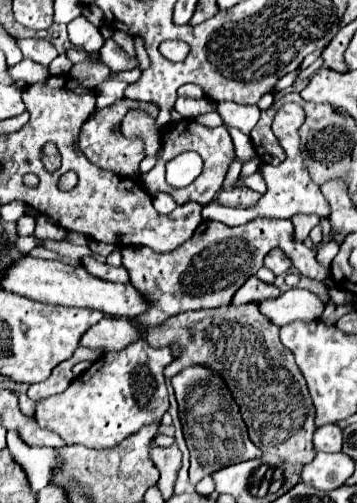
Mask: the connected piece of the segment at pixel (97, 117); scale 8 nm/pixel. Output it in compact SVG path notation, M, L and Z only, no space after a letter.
M119 99L115 101L113 105L97 111L91 119L87 119L81 127L81 133L79 133L79 149L85 153L85 157L95 163L97 167L101 169L107 169L107 171L113 171L121 177L129 177L137 171L141 159L145 157L145 149L143 149L143 143L139 139L127 139L123 137L121 133L113 133L113 127L125 117L125 113L129 109L145 109L149 111L151 115L157 115L159 113L159 107L155 107L155 103L139 103L137 99Z

